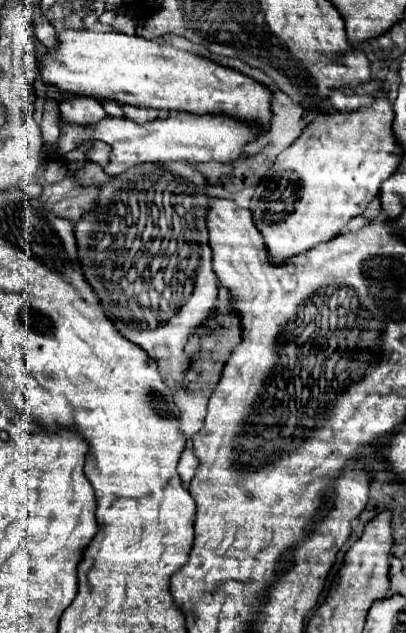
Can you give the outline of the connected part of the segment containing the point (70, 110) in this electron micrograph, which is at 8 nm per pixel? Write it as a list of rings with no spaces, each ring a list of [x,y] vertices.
[[[82,95],[70,97],[70,99],[62,99],[58,105],[60,105],[62,119],[68,123],[94,125],[106,117],[106,111],[102,109],[96,97],[82,97]]]

